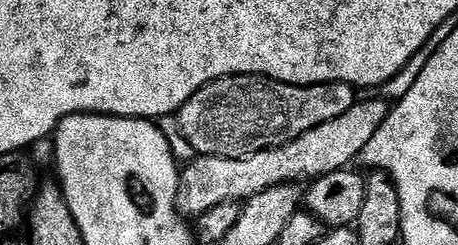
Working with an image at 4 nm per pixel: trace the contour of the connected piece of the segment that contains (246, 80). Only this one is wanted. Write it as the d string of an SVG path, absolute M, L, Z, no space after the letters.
M231 74L198 88L198 92L194 92L194 96L182 104L175 116L182 137L195 148L197 155L206 158L248 158L251 154L275 146L285 146L290 140L310 132L310 128L318 128L318 124L326 124L326 120L334 120L350 112L357 100L357 87L341 82L295 86L261 78L259 74Z

